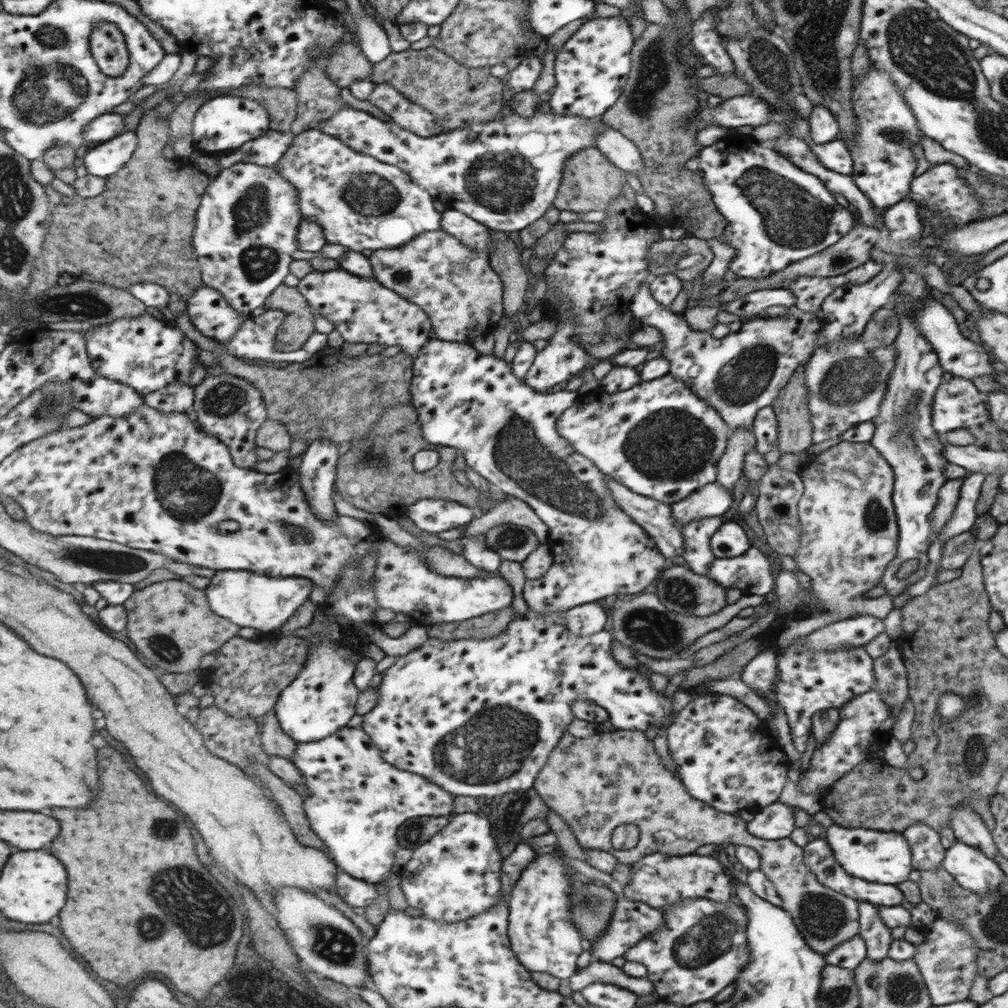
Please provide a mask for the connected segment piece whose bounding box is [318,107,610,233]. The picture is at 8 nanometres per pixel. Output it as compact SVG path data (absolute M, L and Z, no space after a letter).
M349 107L332 119L325 120L318 130L339 137L352 148L369 153L385 164L398 166L404 173L410 174L412 181L443 202L447 209L465 212L493 231L520 233L524 232L524 228L532 228L532 224L540 224L540 220L556 208L555 199L558 198L559 188L563 187L567 161L576 152L596 147L597 137L609 128L600 118L563 116L552 111L535 112L534 116L524 118L520 112L507 107L500 118L497 116L491 122L468 124L467 128L456 128L453 132L420 137L392 121L384 122L368 112Z

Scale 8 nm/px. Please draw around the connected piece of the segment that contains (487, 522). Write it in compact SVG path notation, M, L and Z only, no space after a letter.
M509 495L503 502L494 504L482 516L475 517L466 527L461 538L476 538L478 534L486 534L499 524L519 524L532 529L539 544L548 538L548 525L528 506L527 502Z

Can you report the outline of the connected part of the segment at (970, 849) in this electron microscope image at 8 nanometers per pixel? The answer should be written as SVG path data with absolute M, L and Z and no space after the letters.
M956 839L948 848L943 868L951 873L962 888L986 896L1004 884L1006 874L993 859L985 855L976 846L968 846Z

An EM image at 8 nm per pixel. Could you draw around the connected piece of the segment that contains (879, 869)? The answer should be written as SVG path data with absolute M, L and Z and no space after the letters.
M833 824L827 828L825 840L835 853L835 860L850 875L880 884L897 885L909 880L911 866L911 845L903 833L884 832L876 829L850 828Z

